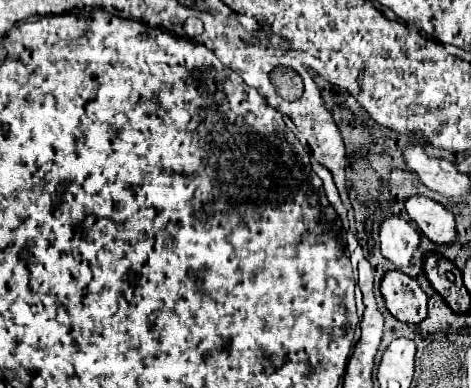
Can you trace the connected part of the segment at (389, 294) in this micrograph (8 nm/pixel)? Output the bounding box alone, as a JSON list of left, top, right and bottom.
[381,271,427,325]

